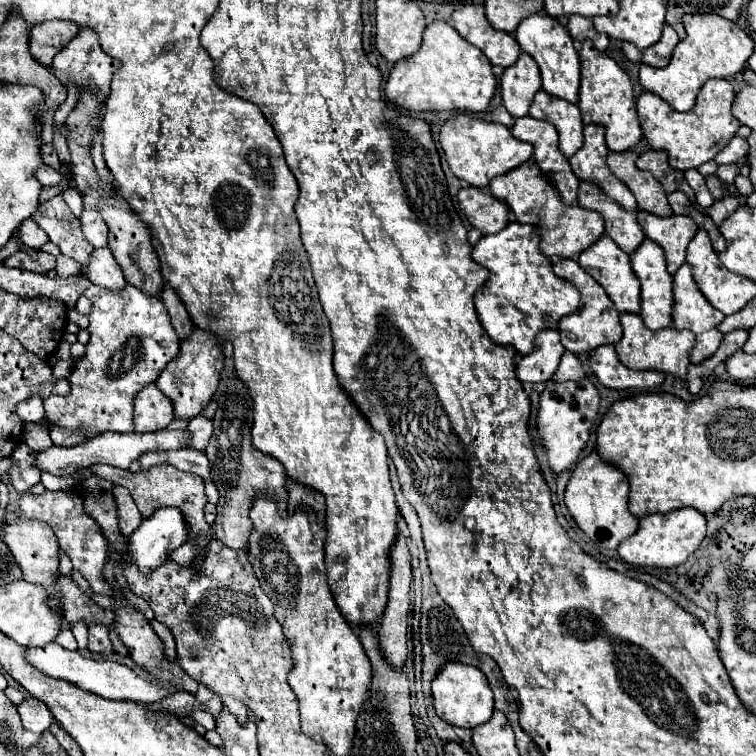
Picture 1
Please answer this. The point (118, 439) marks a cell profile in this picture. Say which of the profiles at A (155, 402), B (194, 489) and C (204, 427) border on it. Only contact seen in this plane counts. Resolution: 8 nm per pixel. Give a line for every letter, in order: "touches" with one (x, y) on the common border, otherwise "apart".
A: touches (150, 431)
B: touches (102, 463)
C: touches (189, 437)

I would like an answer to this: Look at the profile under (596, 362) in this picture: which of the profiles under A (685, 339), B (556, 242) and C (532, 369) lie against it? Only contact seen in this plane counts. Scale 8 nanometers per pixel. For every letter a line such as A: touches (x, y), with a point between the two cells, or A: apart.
A: touches (633, 368)
B: apart
C: apart

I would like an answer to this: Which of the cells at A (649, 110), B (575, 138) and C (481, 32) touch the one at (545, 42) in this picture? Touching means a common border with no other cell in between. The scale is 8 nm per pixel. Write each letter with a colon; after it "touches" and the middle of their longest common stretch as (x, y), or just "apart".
A: apart
B: touches (558, 97)
C: touches (517, 43)

